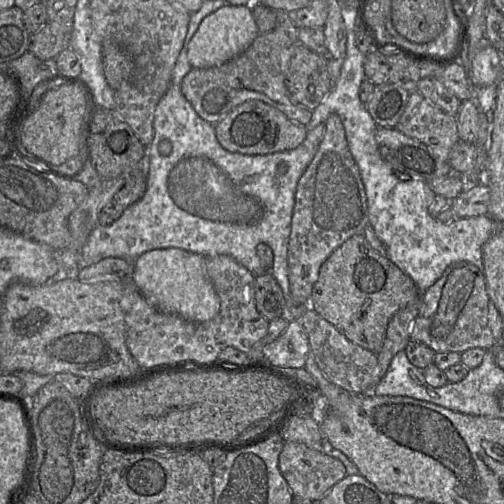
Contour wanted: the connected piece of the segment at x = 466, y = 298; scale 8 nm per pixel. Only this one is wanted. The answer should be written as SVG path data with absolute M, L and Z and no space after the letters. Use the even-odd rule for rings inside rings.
M458 261L446 268L442 276L424 293L421 307L410 328L410 338L435 353L462 353L470 348L492 349L499 341L488 325L490 298L483 271L470 262Z

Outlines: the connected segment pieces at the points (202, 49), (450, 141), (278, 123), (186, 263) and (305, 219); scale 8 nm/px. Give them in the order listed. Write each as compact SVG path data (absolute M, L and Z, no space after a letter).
M227 4L202 20L188 44L187 57L194 68L219 66L246 51L258 35L251 6Z
M412 90L395 129L422 142L443 161L448 161L450 150L460 140L455 116L445 113L416 90Z
M249 100L236 106L214 126L216 138L224 149L245 155L291 150L303 144L307 136L307 127L293 122L277 108L260 100Z
M180 248L147 251L134 261L133 282L142 296L163 313L205 322L220 309L219 297L206 272L206 257Z
M337 114L324 122L324 136L313 160L301 176L288 243L290 295L300 305L310 304L320 268L331 253L369 225L367 198L360 170L348 147L344 126Z

